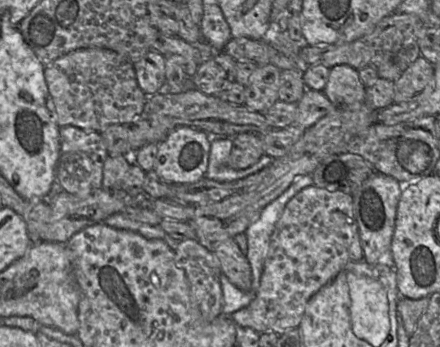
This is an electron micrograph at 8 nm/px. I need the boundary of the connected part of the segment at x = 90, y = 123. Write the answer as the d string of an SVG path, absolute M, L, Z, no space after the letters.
M109 49L73 50L46 66L44 77L55 106L60 128L75 126L86 131L101 132L112 124L129 124L140 117L147 97L138 86L133 64L126 57Z

